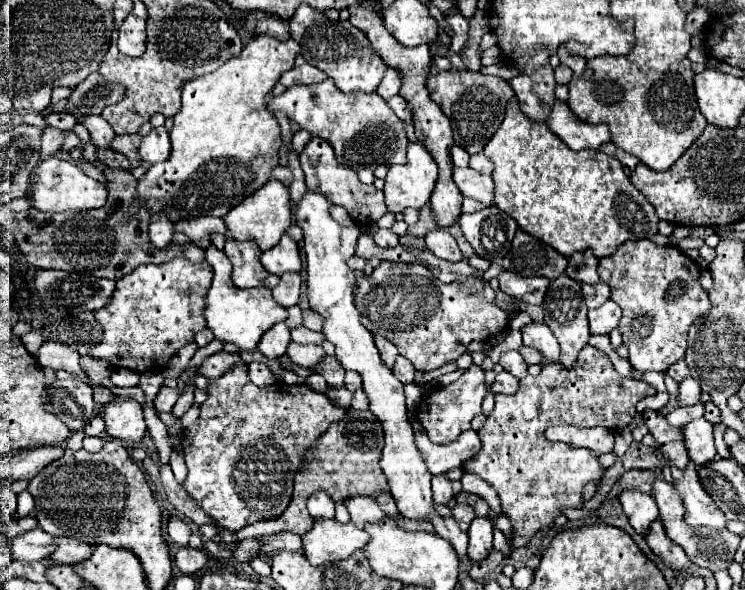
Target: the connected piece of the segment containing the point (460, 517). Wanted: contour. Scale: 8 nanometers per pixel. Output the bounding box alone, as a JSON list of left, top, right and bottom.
[452,504,474,530]

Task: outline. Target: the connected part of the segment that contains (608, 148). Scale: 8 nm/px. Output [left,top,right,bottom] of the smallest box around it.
[602,144,640,174]

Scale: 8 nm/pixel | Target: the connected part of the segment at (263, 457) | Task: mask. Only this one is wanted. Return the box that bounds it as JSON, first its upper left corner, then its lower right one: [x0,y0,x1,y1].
[182,362,346,530]

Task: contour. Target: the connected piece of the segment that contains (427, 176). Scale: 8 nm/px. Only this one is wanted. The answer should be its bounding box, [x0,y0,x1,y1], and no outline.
[384,140,438,212]

